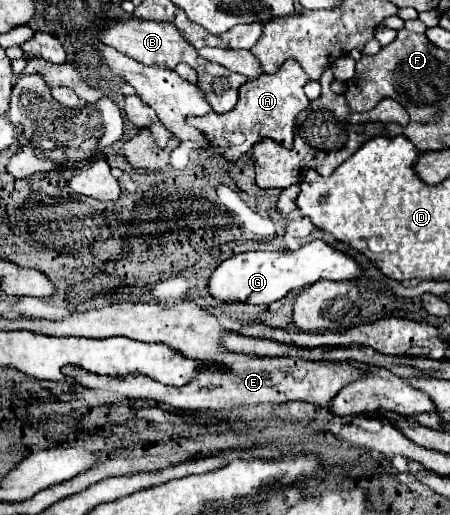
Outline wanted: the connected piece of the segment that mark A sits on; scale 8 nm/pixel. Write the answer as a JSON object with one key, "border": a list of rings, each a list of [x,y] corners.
{"border":[[[286,60],[276,74],[262,74],[254,80],[248,80],[240,88],[240,98],[238,98],[238,104],[234,106],[234,110],[230,110],[226,114],[210,112],[200,118],[190,116],[190,118],[186,118],[186,122],[190,126],[198,128],[206,136],[206,140],[212,148],[224,148],[226,152],[216,152],[216,154],[220,154],[228,162],[238,160],[244,154],[248,154],[252,150],[252,146],[256,142],[260,142],[262,138],[270,138],[274,142],[280,142],[280,146],[290,148],[292,140],[294,140],[296,116],[308,108],[308,98],[302,90],[306,82],[308,82],[308,76],[300,68],[300,64],[296,60]]]}

